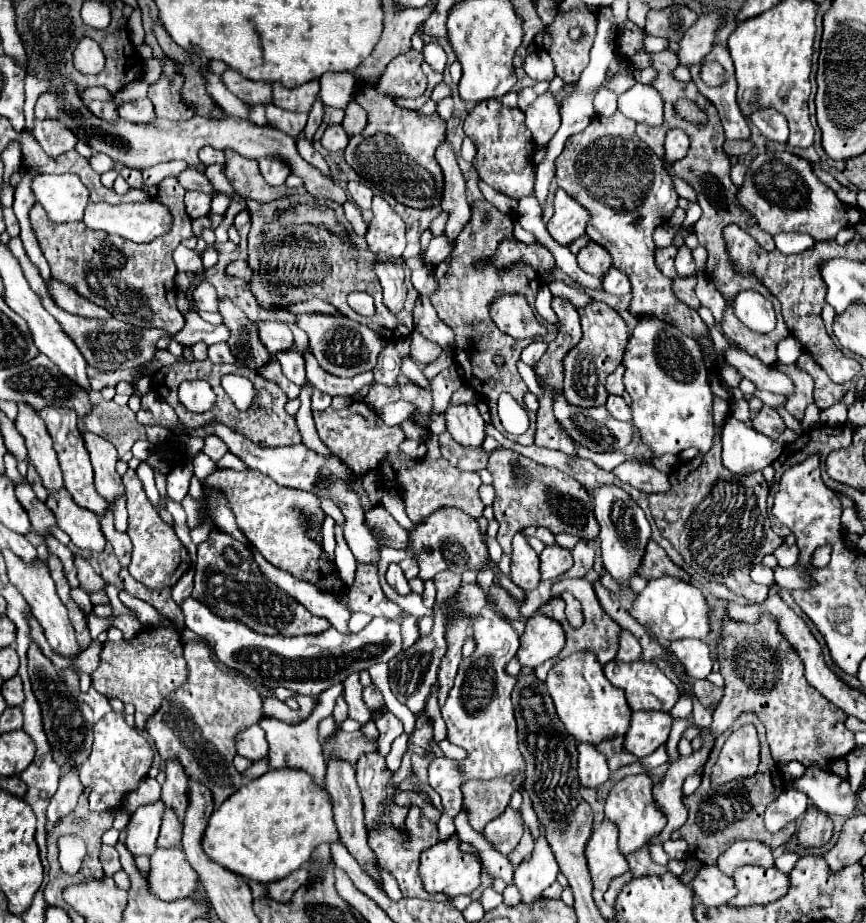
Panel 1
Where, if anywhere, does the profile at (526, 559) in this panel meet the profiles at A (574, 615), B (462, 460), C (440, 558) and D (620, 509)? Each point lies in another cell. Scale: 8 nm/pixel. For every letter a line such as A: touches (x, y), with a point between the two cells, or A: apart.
A: apart
B: apart
C: touches (515, 584)
D: apart

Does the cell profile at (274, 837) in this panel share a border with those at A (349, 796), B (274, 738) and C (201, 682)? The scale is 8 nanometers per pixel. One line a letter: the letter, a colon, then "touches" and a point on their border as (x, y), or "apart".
A: touches (333, 814)
B: touches (303, 771)
C: touches (233, 794)

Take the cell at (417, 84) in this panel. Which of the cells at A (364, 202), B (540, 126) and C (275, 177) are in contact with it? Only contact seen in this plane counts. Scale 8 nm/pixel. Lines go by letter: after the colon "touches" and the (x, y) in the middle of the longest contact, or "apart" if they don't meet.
A: touches (369, 185)
B: apart
C: apart

